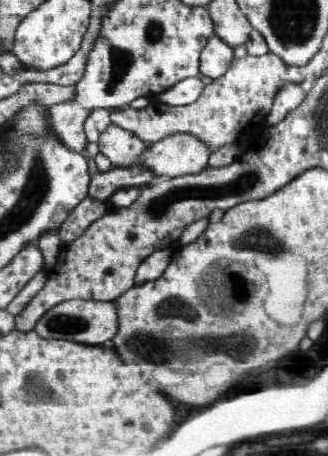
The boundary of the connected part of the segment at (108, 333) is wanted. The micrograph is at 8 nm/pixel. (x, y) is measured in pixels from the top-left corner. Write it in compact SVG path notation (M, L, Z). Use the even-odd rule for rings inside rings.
M67 300L51 308L34 327L35 332L45 339L67 339L79 343L105 343L117 335L117 302L93 300Z

